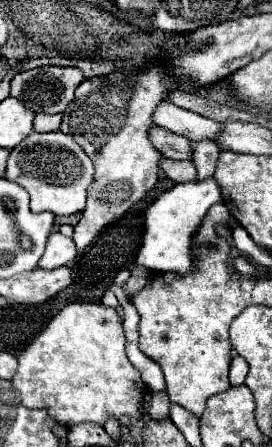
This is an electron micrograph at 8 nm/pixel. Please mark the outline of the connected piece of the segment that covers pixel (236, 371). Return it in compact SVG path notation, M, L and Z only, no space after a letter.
M234 357L232 365L230 365L230 383L232 385L240 385L244 383L244 373L248 371L248 365L244 363L242 357Z

